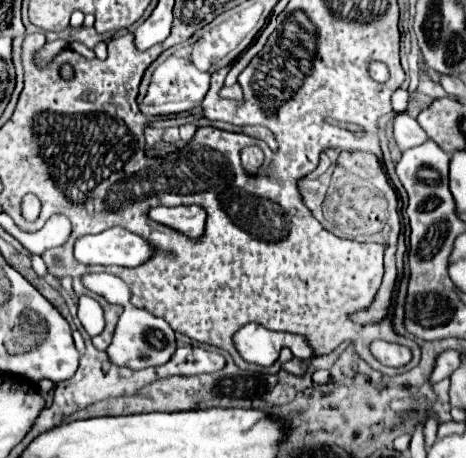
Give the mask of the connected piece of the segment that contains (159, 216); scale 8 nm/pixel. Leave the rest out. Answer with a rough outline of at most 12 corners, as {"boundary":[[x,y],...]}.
{"boundary":[[156,206],[154,222],[200,238],[206,212],[200,206]]}

